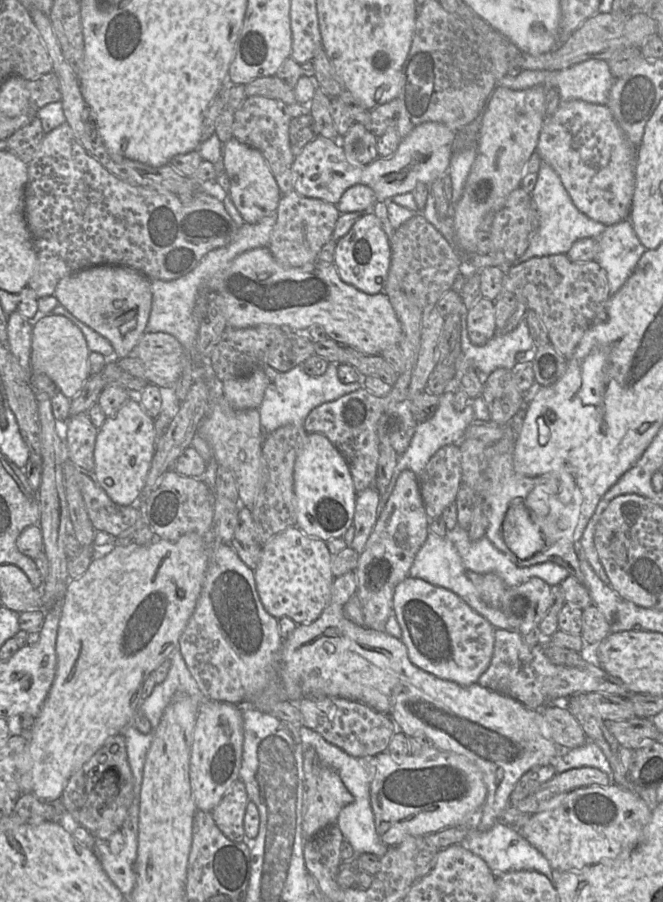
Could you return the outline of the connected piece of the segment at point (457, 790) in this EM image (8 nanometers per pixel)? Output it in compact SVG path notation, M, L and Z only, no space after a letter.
M432 744L418 755L396 759L385 751L374 756L374 760L376 772L370 784L370 802L376 832L388 847L400 844L410 836L424 837L463 824L470 818L476 819L486 801L487 788L477 766L462 755L440 750Z

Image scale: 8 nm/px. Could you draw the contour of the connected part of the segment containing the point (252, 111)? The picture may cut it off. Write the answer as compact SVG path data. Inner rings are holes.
M248 96L234 111L233 137L262 153L282 195L294 190L292 166L295 156L289 139L291 119L287 104L264 96Z

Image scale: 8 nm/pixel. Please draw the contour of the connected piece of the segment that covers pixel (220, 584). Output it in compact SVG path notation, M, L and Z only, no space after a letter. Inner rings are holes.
M218 539L212 540L209 543L209 562L206 570L203 586L197 600L195 609L189 618L189 621L180 636L179 650L187 665L191 676L195 680L199 690L202 692L206 700L213 700L218 702L226 702L228 704L240 704L240 703L252 703L255 699L268 689L271 685L276 685L278 681L278 669L279 669L279 654L281 651L283 639L279 634L278 619L271 616L263 607L259 598L254 571L250 569L237 555L235 550L226 543L219 541Z

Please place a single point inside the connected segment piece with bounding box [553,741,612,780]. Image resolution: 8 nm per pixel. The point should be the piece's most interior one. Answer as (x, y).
(589, 754)

